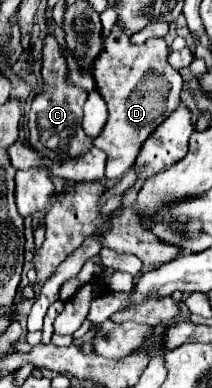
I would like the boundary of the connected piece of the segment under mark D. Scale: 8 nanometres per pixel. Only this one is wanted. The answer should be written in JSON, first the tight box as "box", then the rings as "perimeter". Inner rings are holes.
{"box":[94,24,184,180],"perimeter":[[[114,24],[104,46],[94,62],[94,80],[98,94],[108,104],[108,120],[94,138],[94,146],[108,154],[106,178],[118,180],[134,164],[144,140],[178,108],[184,78],[168,64],[168,46],[162,38],[152,38],[136,46]]]}

